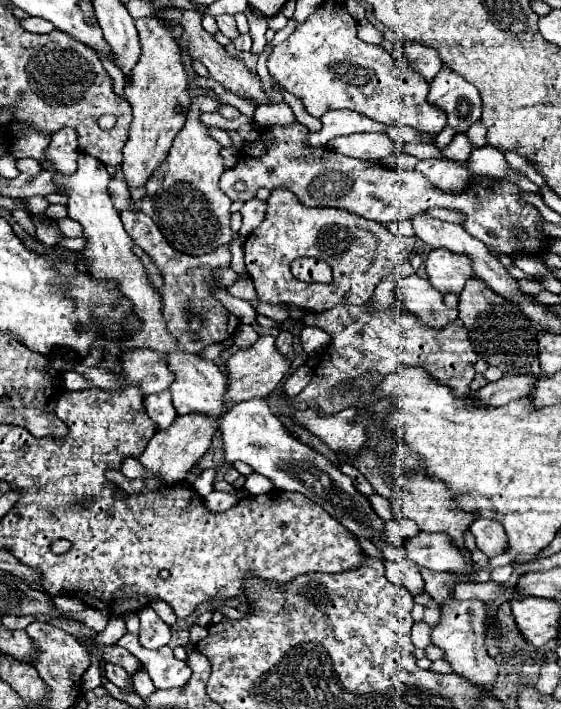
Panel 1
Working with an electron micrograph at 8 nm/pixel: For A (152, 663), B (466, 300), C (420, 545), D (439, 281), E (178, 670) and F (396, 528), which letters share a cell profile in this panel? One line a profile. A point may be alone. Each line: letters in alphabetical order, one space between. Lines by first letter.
A E
B
C
D
F

